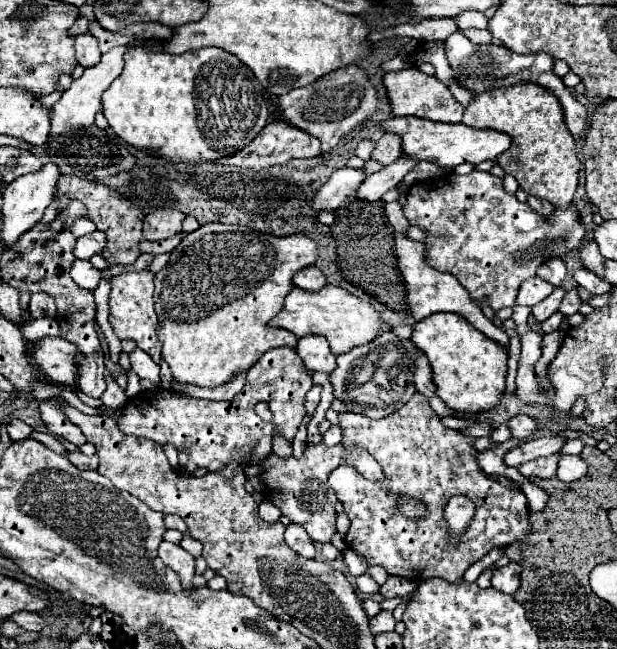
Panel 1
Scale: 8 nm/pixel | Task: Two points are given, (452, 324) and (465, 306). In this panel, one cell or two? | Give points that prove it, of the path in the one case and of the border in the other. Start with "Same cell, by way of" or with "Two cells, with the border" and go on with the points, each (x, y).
Two cells, with the border (417, 322), (436, 313), (455, 313), (466, 319), (478, 331), (486, 335), (488, 339), (495, 341), (498, 345), (508, 350)

